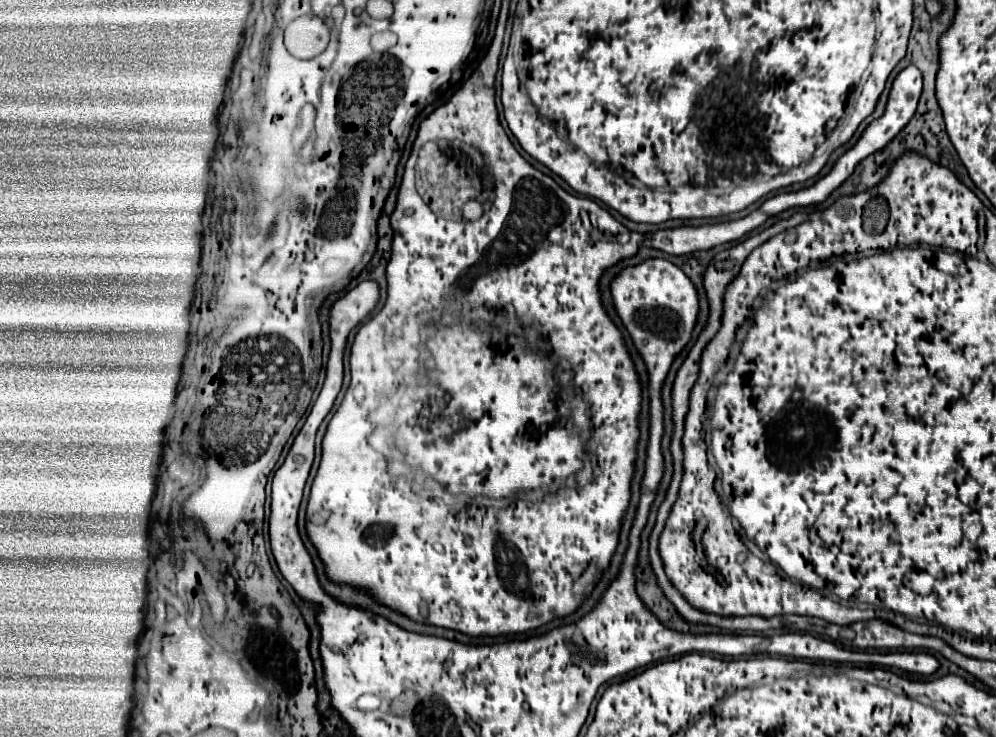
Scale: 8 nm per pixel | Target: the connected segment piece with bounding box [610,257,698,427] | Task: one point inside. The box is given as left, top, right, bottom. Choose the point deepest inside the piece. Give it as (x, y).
(656, 292)

